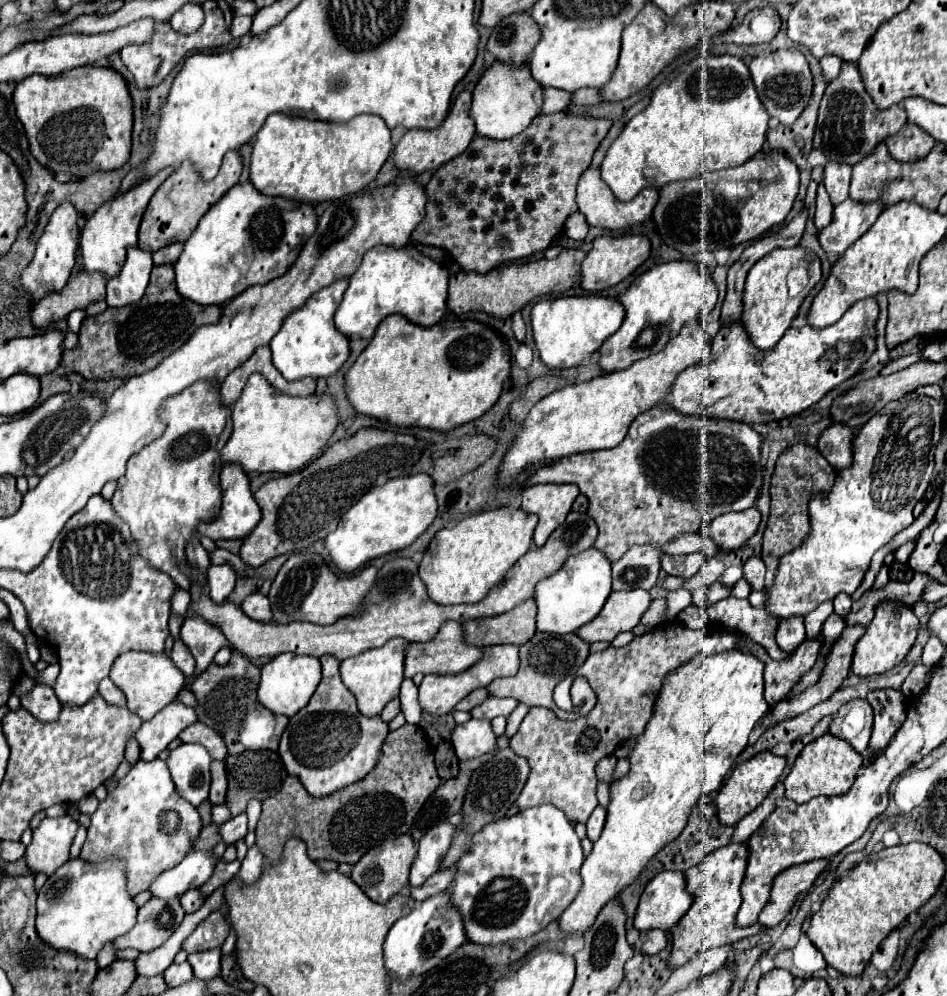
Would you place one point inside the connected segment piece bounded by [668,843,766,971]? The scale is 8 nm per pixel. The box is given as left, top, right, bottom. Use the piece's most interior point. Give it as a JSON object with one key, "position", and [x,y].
{"position":[715,884]}

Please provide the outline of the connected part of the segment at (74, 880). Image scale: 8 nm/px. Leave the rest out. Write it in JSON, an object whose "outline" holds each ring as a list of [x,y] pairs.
{"outline":[[[72,859],[48,877],[38,893],[36,929],[40,939],[60,951],[72,951],[84,959],[96,959],[98,951],[128,933],[136,923],[134,899],[126,891],[124,861],[112,859],[104,863],[88,863]]]}

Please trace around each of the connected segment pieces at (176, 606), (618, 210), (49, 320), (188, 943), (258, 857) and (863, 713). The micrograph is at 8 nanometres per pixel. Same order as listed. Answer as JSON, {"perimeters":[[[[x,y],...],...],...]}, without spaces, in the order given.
{"perimeters":[[[[176,587],[174,589],[174,595],[172,595],[172,611],[176,615],[186,615],[186,609],[188,609],[188,603],[190,603],[190,593],[184,591],[182,587]]],[[[588,167],[578,181],[578,195],[576,195],[576,203],[580,207],[580,213],[588,219],[590,225],[594,227],[602,227],[602,229],[610,229],[614,233],[624,233],[628,227],[638,225],[642,221],[646,221],[652,215],[652,209],[656,205],[658,199],[658,189],[656,187],[646,187],[644,191],[640,191],[640,195],[636,195],[630,201],[620,201],[612,195],[612,191],[606,187],[606,183],[600,179],[600,169],[598,167]]],[[[80,269],[70,277],[62,291],[40,299],[32,311],[32,323],[40,329],[68,317],[74,309],[86,309],[90,303],[106,297],[106,279],[100,273],[88,273]]],[[[212,911],[204,921],[198,923],[198,927],[184,939],[182,949],[186,953],[198,953],[206,949],[220,947],[224,939],[230,933],[230,925],[226,917],[220,911]]],[[[250,847],[244,861],[242,861],[242,867],[238,871],[240,881],[242,883],[254,883],[262,873],[262,865],[264,865],[264,855],[260,853],[260,849]]],[[[852,699],[832,717],[830,733],[848,741],[858,753],[868,747],[872,735],[872,707],[866,699]]]]}

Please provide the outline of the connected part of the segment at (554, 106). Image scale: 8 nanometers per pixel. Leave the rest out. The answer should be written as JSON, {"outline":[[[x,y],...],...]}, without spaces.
{"outline":[[[544,89],[544,105],[542,113],[556,113],[564,111],[572,103],[572,93],[560,89]]]}

